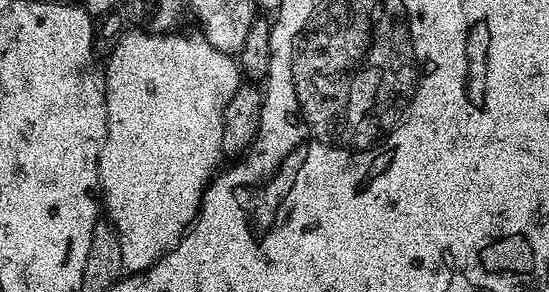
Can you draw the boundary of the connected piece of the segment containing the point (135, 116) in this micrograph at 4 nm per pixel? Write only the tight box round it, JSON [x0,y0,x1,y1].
[98,32,240,274]

